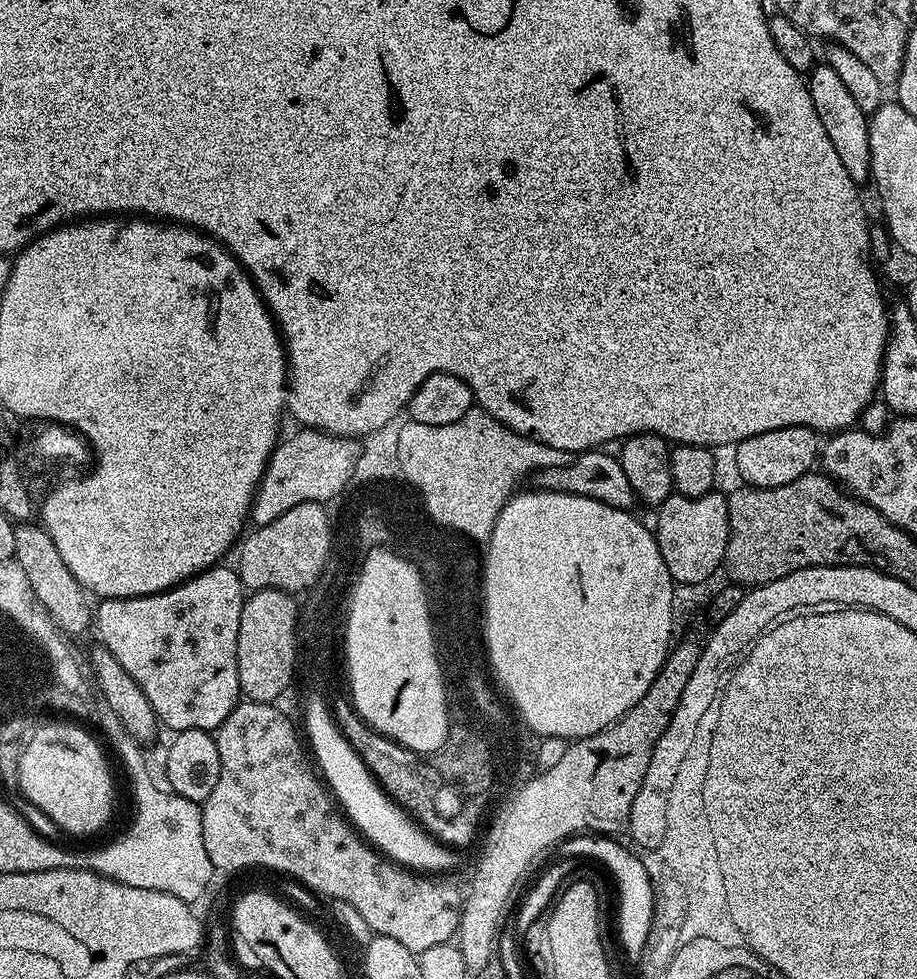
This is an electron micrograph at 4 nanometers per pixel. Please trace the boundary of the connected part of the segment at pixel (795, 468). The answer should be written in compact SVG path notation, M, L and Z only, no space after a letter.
M786 426L746 438L735 445L736 472L745 485L754 488L773 488L786 486L794 478L802 478L817 467L822 452L822 440L817 433L806 426Z

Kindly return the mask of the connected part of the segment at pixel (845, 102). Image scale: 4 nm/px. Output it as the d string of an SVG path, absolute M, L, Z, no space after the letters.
M827 62L817 63L807 77L806 83L810 98L814 102L814 110L818 110L818 118L822 118L822 126L826 126L826 135L830 137L842 166L846 166L846 174L850 174L850 178L858 186L864 186L864 183L867 185L872 178L869 113L858 107L858 102L854 102L850 90L846 90L846 85L838 79L835 70L830 70Z

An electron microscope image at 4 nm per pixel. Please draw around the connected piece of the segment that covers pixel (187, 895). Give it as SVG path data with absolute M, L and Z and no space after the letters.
M124 744L120 756L128 763L128 772L132 775L132 792L137 800L136 821L113 844L90 853L87 867L126 886L158 890L185 902L198 898L209 891L208 883L214 875L202 842L201 805L177 796L171 790L160 789L148 777L144 756L138 749Z

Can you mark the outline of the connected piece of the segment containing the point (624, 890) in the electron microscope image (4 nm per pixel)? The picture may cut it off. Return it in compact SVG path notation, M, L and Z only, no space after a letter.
M592 834L585 835L583 839L569 838L559 845L558 852L561 852L559 855L564 858L575 858L574 856L580 856L585 852L586 855L601 860L612 871L612 876L616 879L616 888L620 891L620 909L616 912L616 928L620 931L620 944L630 959L639 961L644 955L646 938L650 934L654 914L656 899L652 893L652 879L644 869L643 859L635 851L627 852L612 840L615 839L597 838Z

